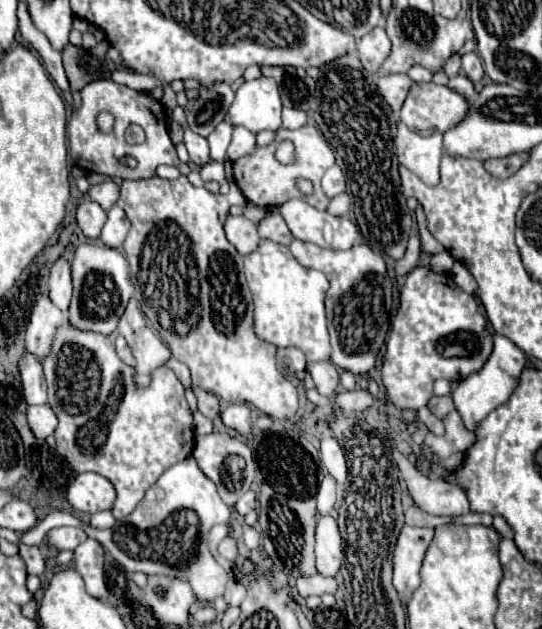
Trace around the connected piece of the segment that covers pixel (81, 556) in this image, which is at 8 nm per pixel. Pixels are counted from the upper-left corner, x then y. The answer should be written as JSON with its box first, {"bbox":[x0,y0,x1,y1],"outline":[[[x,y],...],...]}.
{"bbox":[72,538,108,602],"outline":[[[88,538],[76,548],[72,566],[84,578],[86,592],[98,600],[108,602],[108,588],[104,582],[104,550],[98,540]]]}

